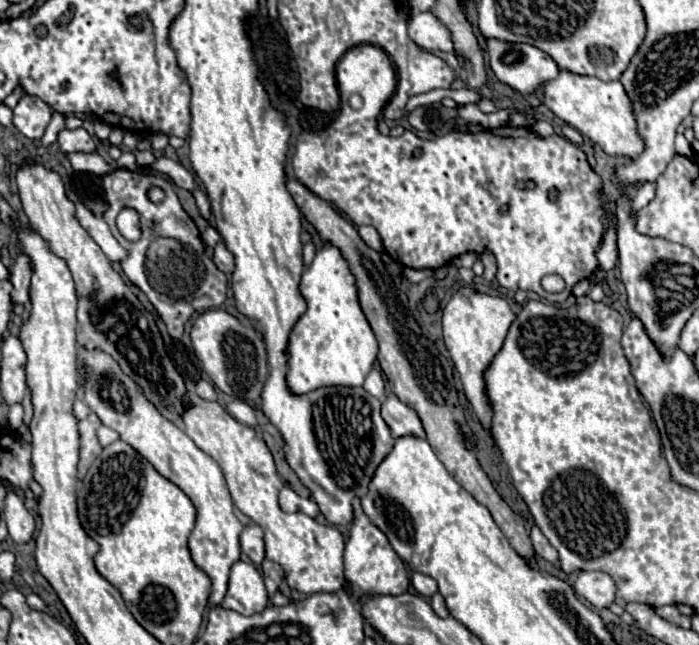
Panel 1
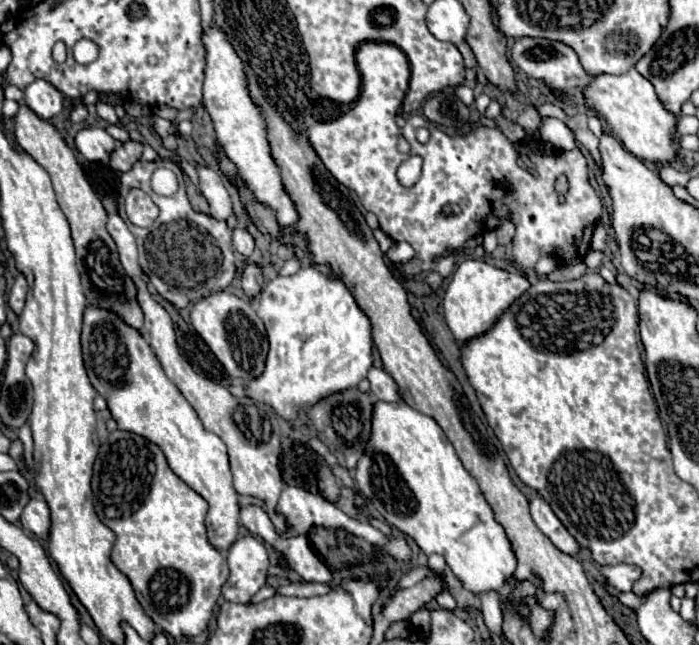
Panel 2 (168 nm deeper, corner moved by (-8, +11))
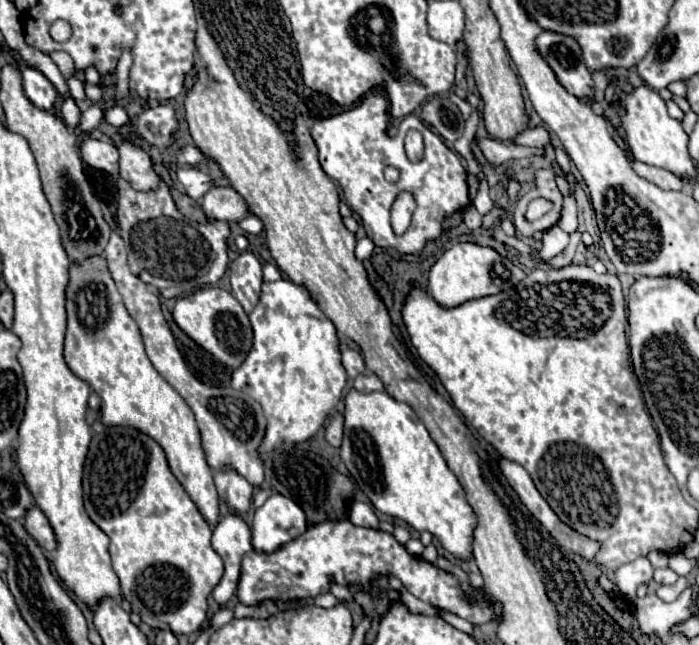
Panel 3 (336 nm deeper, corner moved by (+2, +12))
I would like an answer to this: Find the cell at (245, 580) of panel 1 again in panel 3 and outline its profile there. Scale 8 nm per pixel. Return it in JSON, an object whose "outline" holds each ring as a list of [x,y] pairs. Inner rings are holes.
{"outline":[[[226,514],[214,526],[212,548],[224,560],[224,576],[212,592],[212,596],[218,604],[226,604],[236,592],[236,584],[240,580],[242,556],[248,550],[252,550],[250,538],[252,538],[250,528],[238,514]]]}

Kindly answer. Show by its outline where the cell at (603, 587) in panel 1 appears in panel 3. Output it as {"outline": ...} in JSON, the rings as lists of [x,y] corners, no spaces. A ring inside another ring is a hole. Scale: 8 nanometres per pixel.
{"outline":[[[640,556],[638,560],[624,564],[616,570],[616,584],[620,588],[622,594],[626,594],[628,598],[636,598],[636,588],[640,586],[640,582],[650,582],[654,574],[654,566],[650,564],[650,560],[646,556]]]}

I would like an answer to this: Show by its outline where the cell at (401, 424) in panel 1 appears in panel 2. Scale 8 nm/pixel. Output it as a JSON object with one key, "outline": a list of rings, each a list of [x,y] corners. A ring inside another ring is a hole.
{"outline":[[[372,367],[368,371],[368,379],[370,379],[370,391],[376,399],[390,401],[390,403],[402,403],[400,389],[398,389],[396,381],[386,371]]]}

